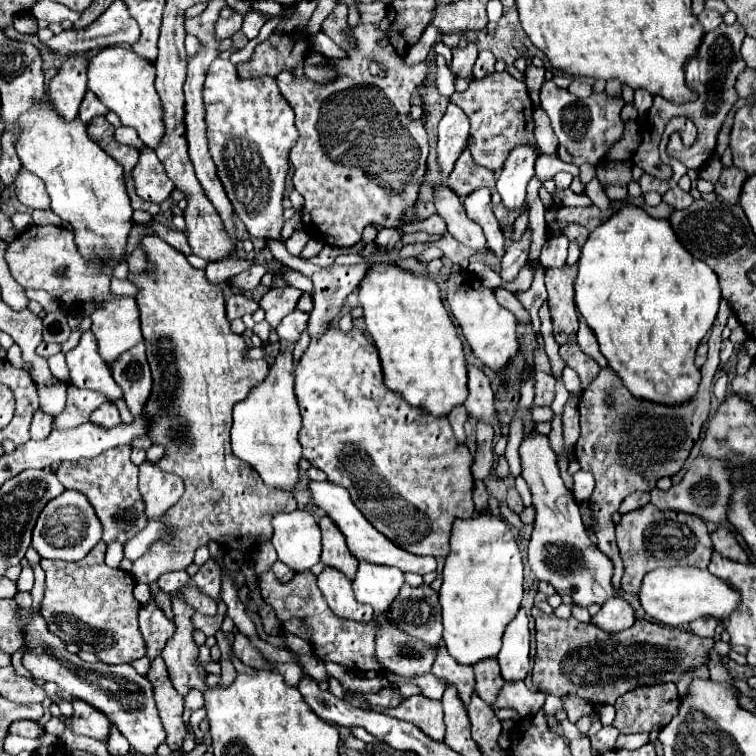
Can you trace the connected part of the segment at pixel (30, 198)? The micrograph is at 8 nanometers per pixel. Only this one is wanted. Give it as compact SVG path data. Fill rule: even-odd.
M26 169L20 171L20 175L16 177L16 195L18 201L30 209L50 209L50 197L44 189L42 179L38 179L36 175L28 173Z

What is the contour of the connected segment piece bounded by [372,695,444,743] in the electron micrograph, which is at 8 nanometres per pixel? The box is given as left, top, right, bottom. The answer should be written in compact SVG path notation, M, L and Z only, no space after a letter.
M414 695L408 697L402 705L398 707L372 707L374 711L382 711L386 715L392 715L396 719L404 719L420 727L430 739L444 741L444 713L442 713L442 703L426 699L424 695Z

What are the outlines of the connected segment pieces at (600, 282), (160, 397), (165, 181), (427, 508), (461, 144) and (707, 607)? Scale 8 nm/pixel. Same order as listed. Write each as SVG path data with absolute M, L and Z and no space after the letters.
M624 205L588 235L582 247L574 289L578 313L594 331L600 353L636 399L660 405L682 405L694 399L702 377L694 365L694 355L716 319L720 289L716 273L680 247L666 219L654 219L640 207Z
M146 235L142 239L142 245L148 253L152 273L146 271L144 275L128 275L130 281L140 287L136 299L140 307L146 355L152 369L152 391L142 415L148 419L146 435L150 437L150 441L166 449L164 457L156 465L166 473L178 475L186 487L184 495L164 517L166 533L156 543L152 543L150 551L132 567L132 575L138 583L154 583L158 575L166 571L186 569L192 563L194 551L200 545L208 545L210 541L216 541L224 551L256 551L264 541L272 539L272 515L280 511L294 511L298 509L298 503L290 491L266 485L260 475L256 475L256 471L248 467L248 463L232 455L228 443L232 407L234 403L244 399L244 395L248 395L248 389L252 389L254 383L260 383L260 379L264 379L264 375L268 373L268 363L264 359L244 359L248 347L242 335L230 331L230 321L226 319L224 291L220 285L210 283L204 271L194 269L180 251L170 247L158 235Z
M146 147L140 151L138 165L134 167L134 183L136 193L150 203L162 203L174 189L174 183L168 179L162 161Z
M328 327L320 339L312 339L308 349L302 353L300 361L296 363L296 397L302 413L302 429L298 435L298 441L302 445L302 455L318 469L322 469L328 475L330 483L342 485L350 491L350 497L354 505L362 511L362 515L384 535L388 537L394 545L402 547L408 553L414 555L430 555L430 557L446 557L450 553L450 533L452 533L452 523L456 519L468 519L474 515L474 501L472 501L472 489L474 489L474 479L472 479L472 455L466 445L458 445L452 427L448 419L432 419L432 415L424 415L418 407L408 407L398 395L392 395L382 383L382 367L378 361L378 353L374 343L364 335L360 327L352 327L348 333L340 331L338 327Z
M450 103L438 125L438 147L436 147L438 163L444 175L448 175L454 169L456 159L466 149L468 137L470 137L470 119L460 107L454 107L454 103Z
M668 567L646 573L638 591L638 599L646 615L668 627L686 625L704 615L712 615L718 621L724 621L734 611L736 603L740 603L736 591L726 587L724 581L716 579L708 569L700 571L696 567Z

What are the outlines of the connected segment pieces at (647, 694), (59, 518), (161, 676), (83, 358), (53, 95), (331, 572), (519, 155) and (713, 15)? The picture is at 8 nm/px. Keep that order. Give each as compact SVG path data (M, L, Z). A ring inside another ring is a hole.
M674 683L644 685L620 695L614 703L614 727L620 733L660 731L678 713L678 691Z
M64 491L62 495L52 499L52 503L48 503L48 507L44 507L44 511L40 513L32 533L32 547L44 559L80 561L100 541L102 541L102 523L94 507L88 503L88 497L80 491Z
M156 657L152 661L152 667L148 671L148 679L152 679L160 719L162 719L164 729L168 733L166 743L170 745L170 749L182 749L182 743L186 737L186 725L182 721L184 699L180 699L180 695L172 687L172 681L168 679L166 665L160 657Z
M92 331L82 333L78 347L66 353L66 363L68 363L70 379L74 387L98 391L110 403L122 399L122 391L112 379L106 361L100 359L96 351L96 339L92 339Z
M70 57L62 63L56 77L50 81L48 101L66 123L78 117L78 107L86 93L86 71L88 61L84 57Z
M326 567L318 575L318 589L322 591L328 607L334 615L358 623L368 623L372 619L372 607L364 603L356 603L352 595L352 583L350 579L344 579L340 571Z
M522 143L520 147L514 147L512 153L506 157L496 189L508 209L516 209L524 205L526 185L534 177L536 159L538 159L536 147L532 147L530 143Z
M704 9L700 15L698 15L698 21L702 23L702 27L706 31L714 31L720 23L722 23L722 15L718 11L712 11L712 9Z

